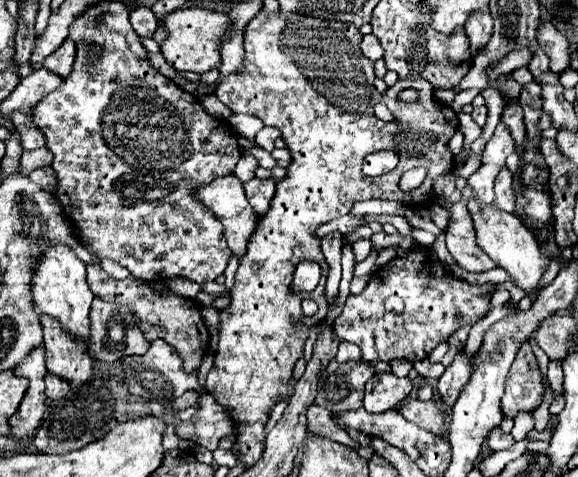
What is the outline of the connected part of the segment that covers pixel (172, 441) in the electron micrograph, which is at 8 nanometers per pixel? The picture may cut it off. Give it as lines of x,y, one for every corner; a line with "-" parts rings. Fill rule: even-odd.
168,424
164,434
163,434
163,440
162,445
165,451
169,451
171,449
175,449
179,447
179,441
180,439
175,433
175,427
172,424

